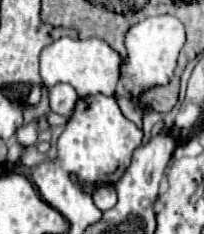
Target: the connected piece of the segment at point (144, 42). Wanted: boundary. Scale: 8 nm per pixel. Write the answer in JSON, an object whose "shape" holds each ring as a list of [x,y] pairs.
{"shape":[[[153,16],[135,24],[125,38],[127,44],[127,64],[121,66],[116,91],[124,91],[124,97],[136,100],[149,88],[157,84],[167,84],[171,80],[177,64],[177,56],[185,44],[185,28],[175,16]]]}

